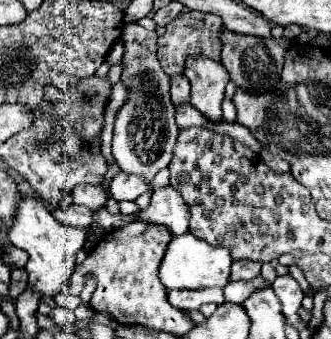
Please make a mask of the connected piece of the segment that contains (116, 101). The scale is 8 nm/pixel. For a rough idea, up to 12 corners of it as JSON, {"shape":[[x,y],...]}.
{"shape":[[119,81],[113,85],[113,95],[107,105],[105,129],[113,133],[115,115],[127,103],[129,89]]}

